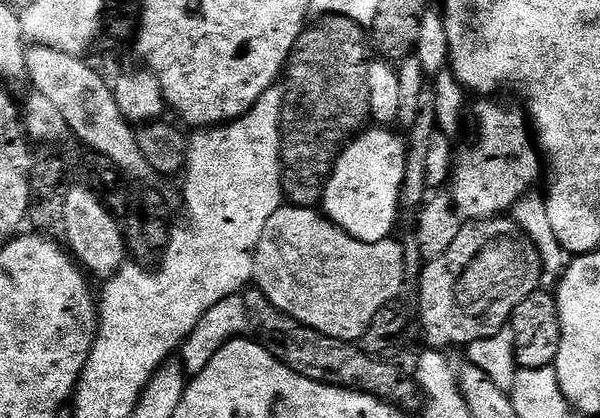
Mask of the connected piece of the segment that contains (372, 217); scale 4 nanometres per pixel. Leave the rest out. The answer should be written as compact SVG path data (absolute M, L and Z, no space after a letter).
M379 126L372 129L372 132L360 132L354 141L343 149L343 153L335 160L331 175L327 177L327 183L323 185L321 193L321 208L326 218L362 244L375 244L392 235L395 219L399 216L399 208L401 209L403 175L407 165L407 148L404 141L402 144L391 130Z

